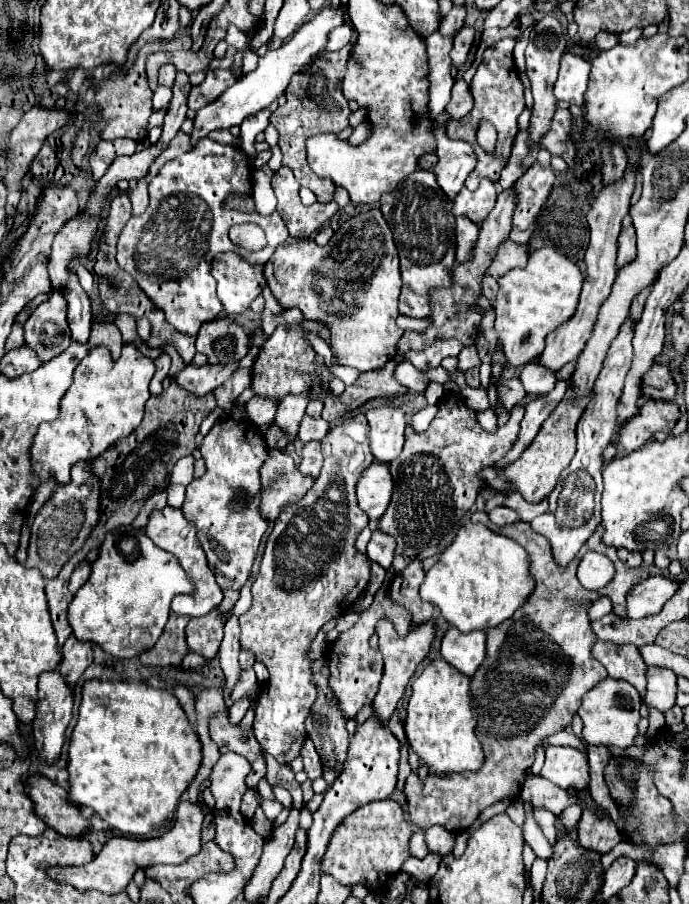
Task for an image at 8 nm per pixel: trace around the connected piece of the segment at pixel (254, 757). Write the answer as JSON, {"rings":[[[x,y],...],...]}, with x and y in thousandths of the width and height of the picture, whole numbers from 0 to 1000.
{"rings":[[[318,789],[303,798],[306,817],[315,822],[321,833],[341,831],[358,840],[364,840],[364,857],[358,860],[358,871],[373,871],[376,862],[385,857],[385,842],[379,840],[379,826],[367,813],[367,809],[356,809],[350,804],[338,804],[329,798],[329,791]]]}

